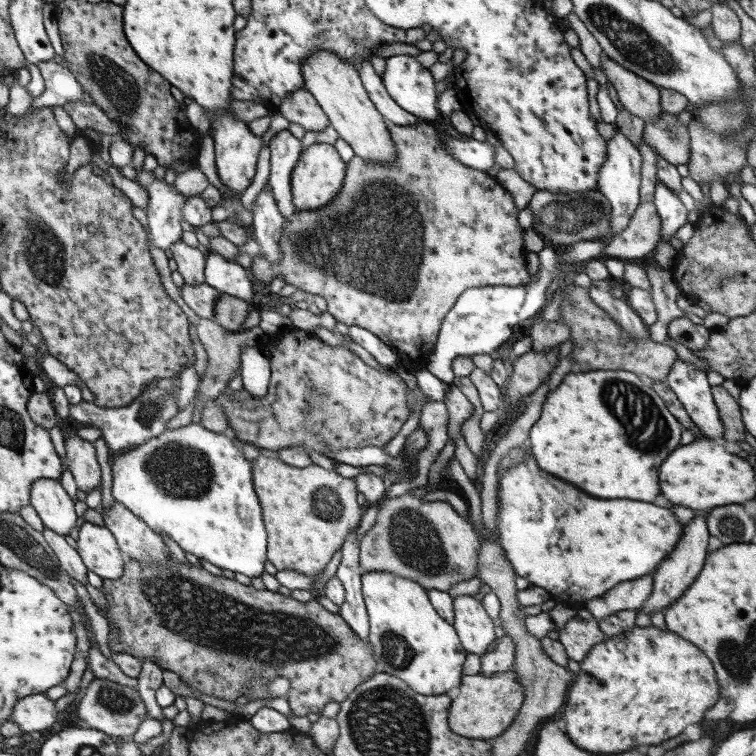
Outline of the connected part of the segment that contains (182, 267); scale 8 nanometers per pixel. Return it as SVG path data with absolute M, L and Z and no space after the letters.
M175 242L171 248L171 256L177 262L177 272L181 274L185 284L199 286L205 284L205 254L197 248L185 246L185 242Z

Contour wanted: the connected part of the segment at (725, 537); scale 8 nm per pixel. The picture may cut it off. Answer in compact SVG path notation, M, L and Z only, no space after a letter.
M725 504L725 506L711 508L711 512L705 514L703 520L709 538L721 540L723 546L749 544L755 536L755 524L745 514L741 504Z

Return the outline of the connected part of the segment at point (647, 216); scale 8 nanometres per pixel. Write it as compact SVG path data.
M641 200L635 208L629 224L607 242L599 258L615 258L615 260L633 260L643 258L651 250L655 250L659 240L661 218L653 200Z

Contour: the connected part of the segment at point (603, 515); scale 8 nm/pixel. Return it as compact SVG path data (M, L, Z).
M527 452L527 458L523 464L511 468L509 472L503 474L501 482L499 482L499 496L501 496L501 512L499 512L499 540L501 540L501 548L505 552L505 558L507 562L513 566L513 570L517 572L517 576L525 578L531 586L537 586L537 588L543 588L547 594L551 594L551 598L557 600L557 604L565 604L565 606L573 606L573 608L579 608L583 602L591 600L591 598L599 598L603 596L607 590L611 590L613 586L621 584L621 582L631 582L631 580L637 580L637 578L643 578L643 576L651 576L659 564L663 564L671 552L677 548L683 532L685 532L685 526L687 524L681 524L673 510L667 510L663 506L663 502L635 502L635 500L627 500L627 498L617 498L617 500L597 500L597 498L591 498L579 490L575 490L573 486L541 472L537 466L535 466L535 460L533 456Z

